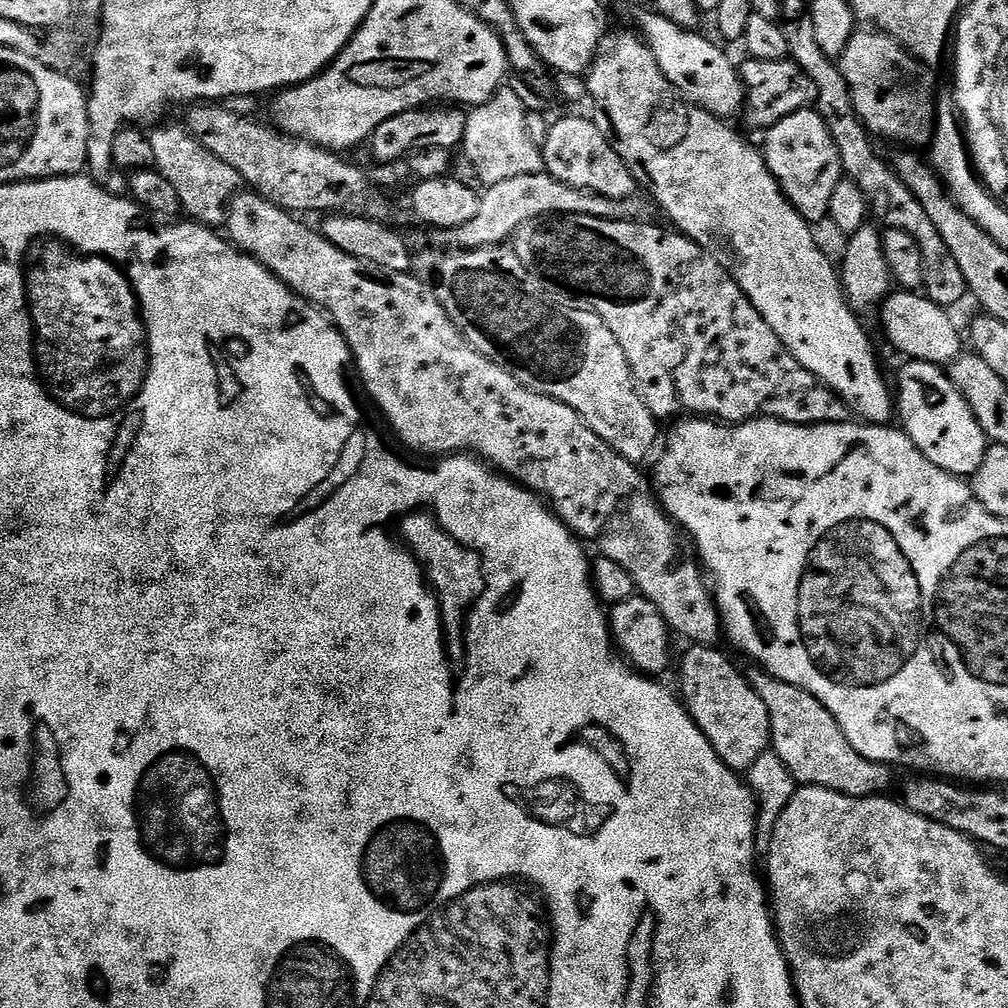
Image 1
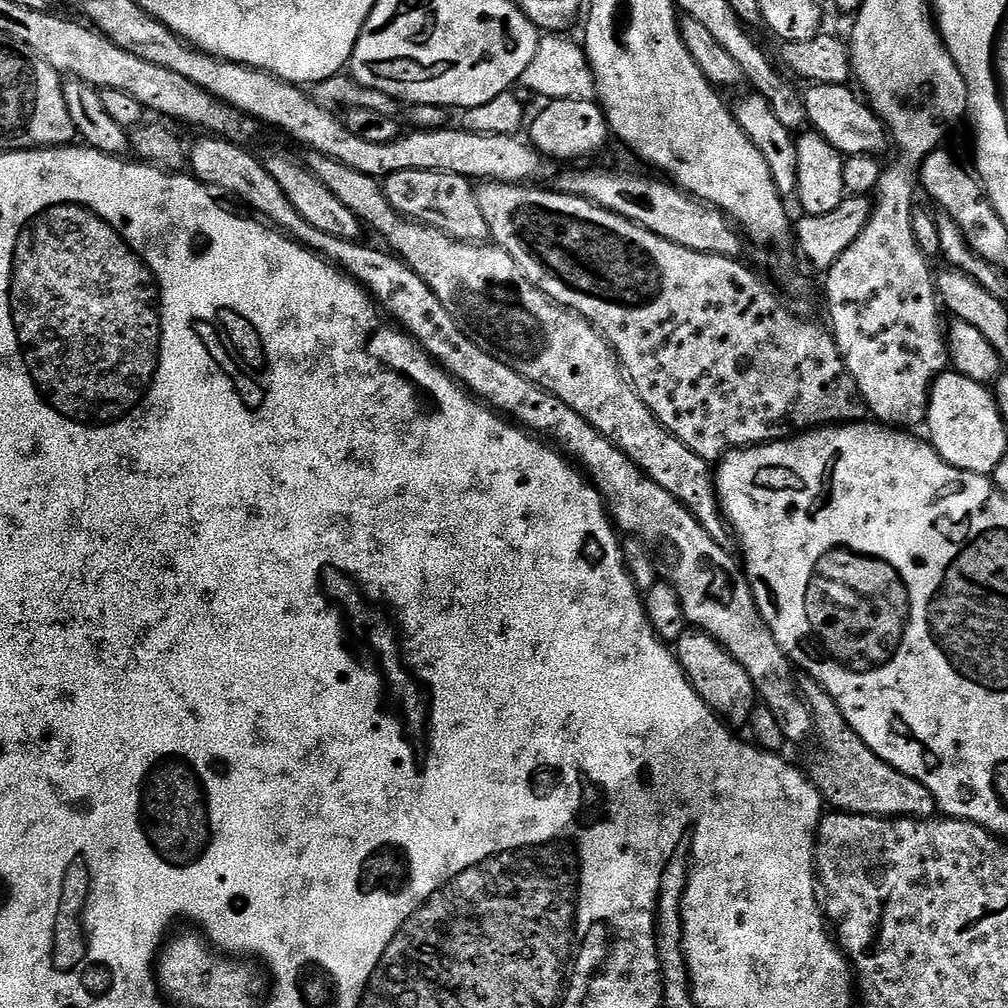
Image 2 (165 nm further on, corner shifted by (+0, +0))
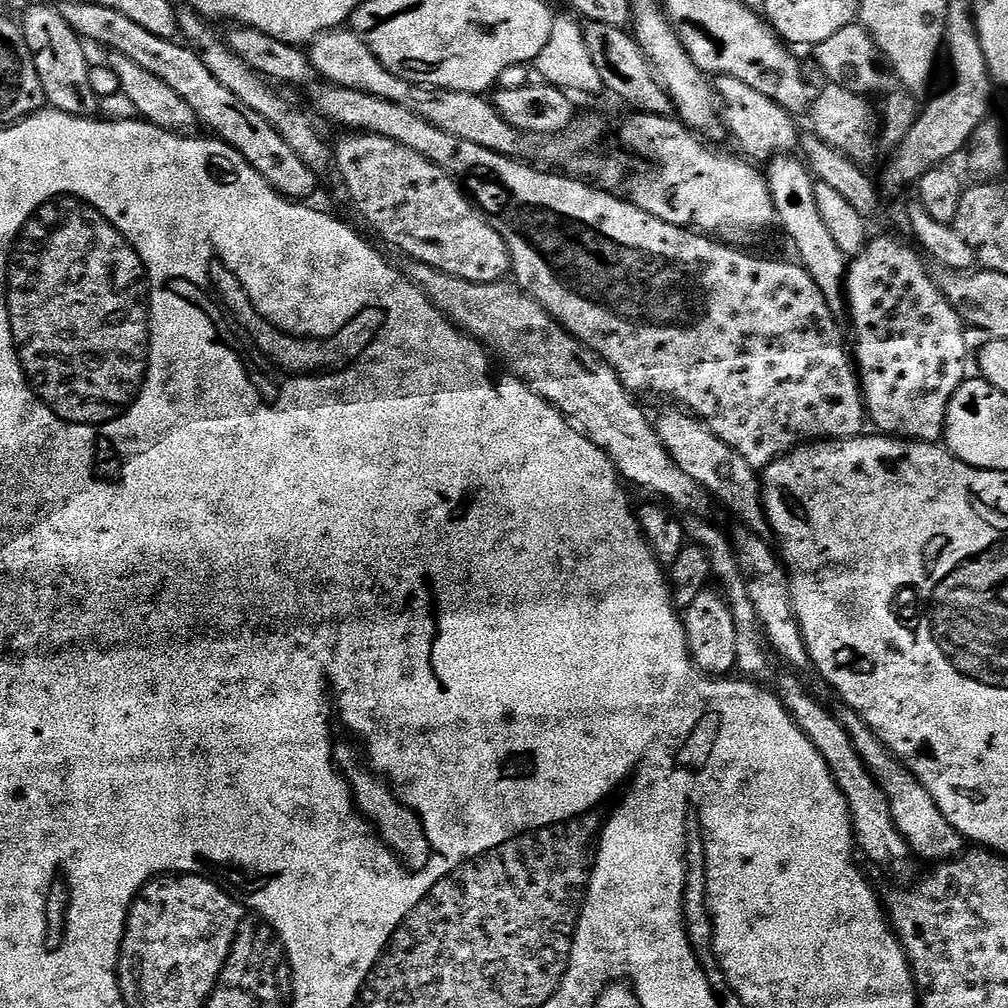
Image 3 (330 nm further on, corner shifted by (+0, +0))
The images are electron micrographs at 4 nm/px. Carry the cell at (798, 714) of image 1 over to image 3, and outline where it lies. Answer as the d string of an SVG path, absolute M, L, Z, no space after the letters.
M841 703L839 707L840 709L835 709L834 712L836 719L842 722L846 734L850 734L850 742L854 742L854 750L858 750L862 762L866 762L866 766L872 771L872 777L876 779L878 786L882 786L882 790L890 802L890 814L894 814L894 822L902 834L902 838L906 838L913 853L921 861L955 860L965 851L966 841L958 830L954 830L954 826L950 826L950 822L946 822L942 810L938 810L938 806L934 802L934 798L930 798L926 786L922 786L922 782L918 782L916 775L888 749L886 742L882 742L882 738L878 738L878 734L874 734L874 730L870 730L868 723L849 704Z

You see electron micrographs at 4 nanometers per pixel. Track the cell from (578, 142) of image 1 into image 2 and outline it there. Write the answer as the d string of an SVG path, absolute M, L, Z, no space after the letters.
M549 99L545 108L531 120L526 128L526 136L532 147L554 162L559 160L584 160L595 152L600 152L610 141L608 119L604 117L595 99L556 100Z

